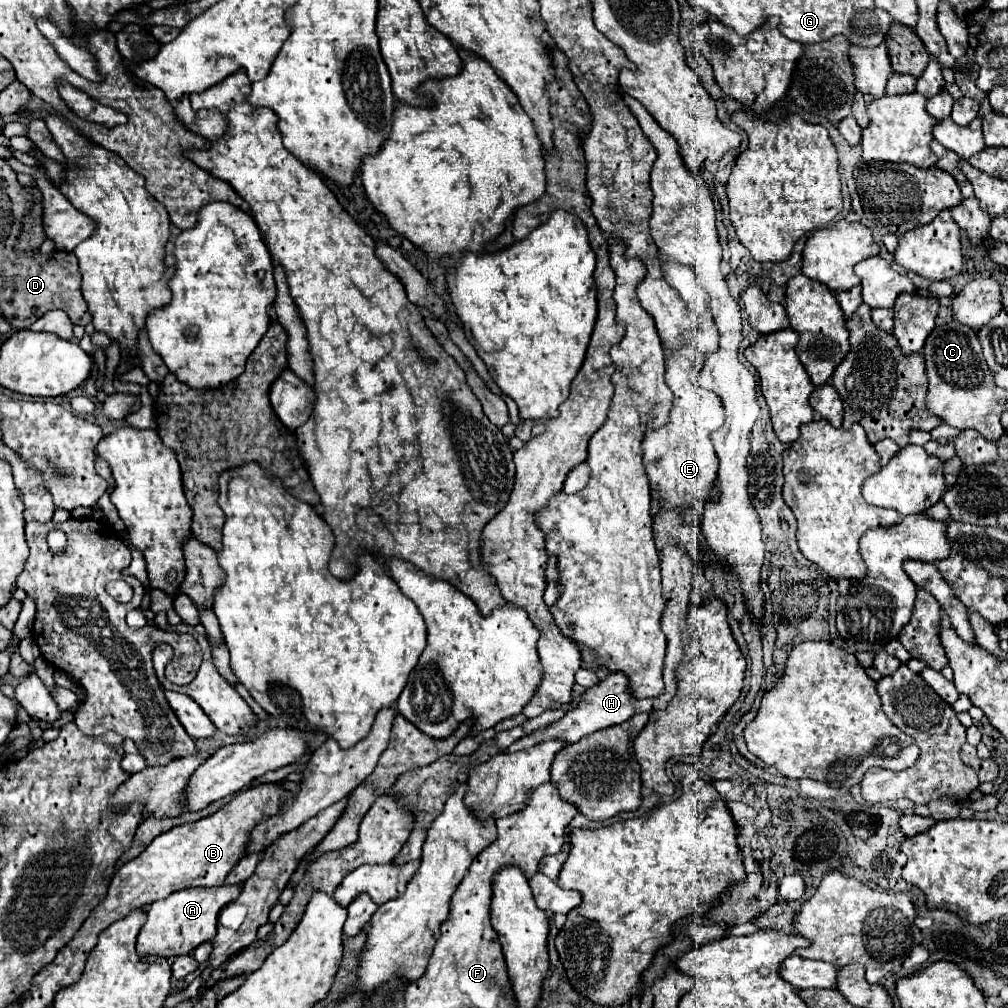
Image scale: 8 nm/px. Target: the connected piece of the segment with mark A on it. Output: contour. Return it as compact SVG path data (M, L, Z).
M223 884L213 888L185 888L173 892L163 900L155 900L147 906L147 922L137 938L137 952L157 954L163 958L175 958L179 954L193 952L199 944L215 938L217 916L223 906L233 902L241 894L241 884Z

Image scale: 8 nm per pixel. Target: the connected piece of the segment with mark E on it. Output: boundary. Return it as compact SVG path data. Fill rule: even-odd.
M697 338L685 342L679 350L669 354L667 358L667 386L673 392L673 406L669 412L669 422L645 430L643 438L643 464L649 476L651 486L657 488L661 502L669 502L671 506L689 506L695 500L705 502L709 490L713 488L713 478L717 476L717 456L711 446L709 434L717 430L725 412L721 408L719 398L705 398L705 392L697 386L697 376L703 366L705 352L699 352Z

